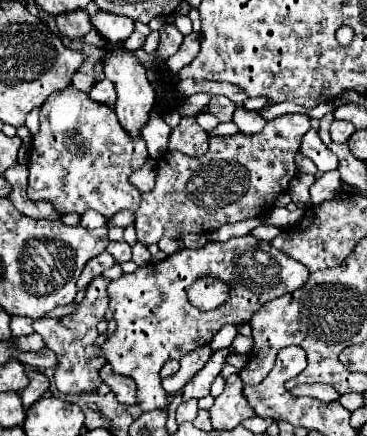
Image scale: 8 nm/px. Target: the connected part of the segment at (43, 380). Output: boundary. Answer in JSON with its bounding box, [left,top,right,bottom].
[20,371,50,409]

